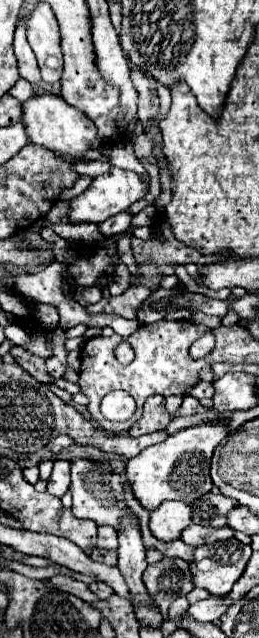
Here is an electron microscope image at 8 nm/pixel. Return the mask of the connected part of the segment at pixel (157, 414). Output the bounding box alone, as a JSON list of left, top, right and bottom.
[130,395,170,437]

